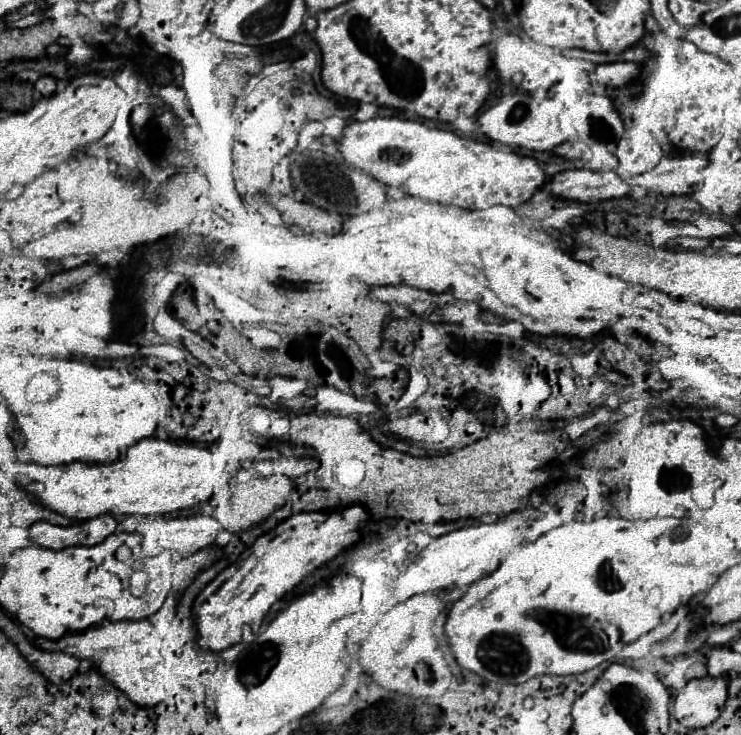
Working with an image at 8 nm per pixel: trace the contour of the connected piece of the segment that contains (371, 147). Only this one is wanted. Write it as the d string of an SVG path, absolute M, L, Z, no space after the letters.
M391 116L363 123L351 121L341 139L341 153L347 163L375 179L403 191L407 187L407 195L465 209L487 209L493 205L517 207L547 183L547 175L537 159L495 149L486 141L459 137L453 131L427 127L420 119Z

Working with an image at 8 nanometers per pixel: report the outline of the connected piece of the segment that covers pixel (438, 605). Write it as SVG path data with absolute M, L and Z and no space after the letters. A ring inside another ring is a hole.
M439 593L415 595L405 603L395 605L383 621L369 633L359 651L359 661L367 675L381 687L413 697L439 697L453 679L443 651L433 635L435 619L445 611L445 601Z

